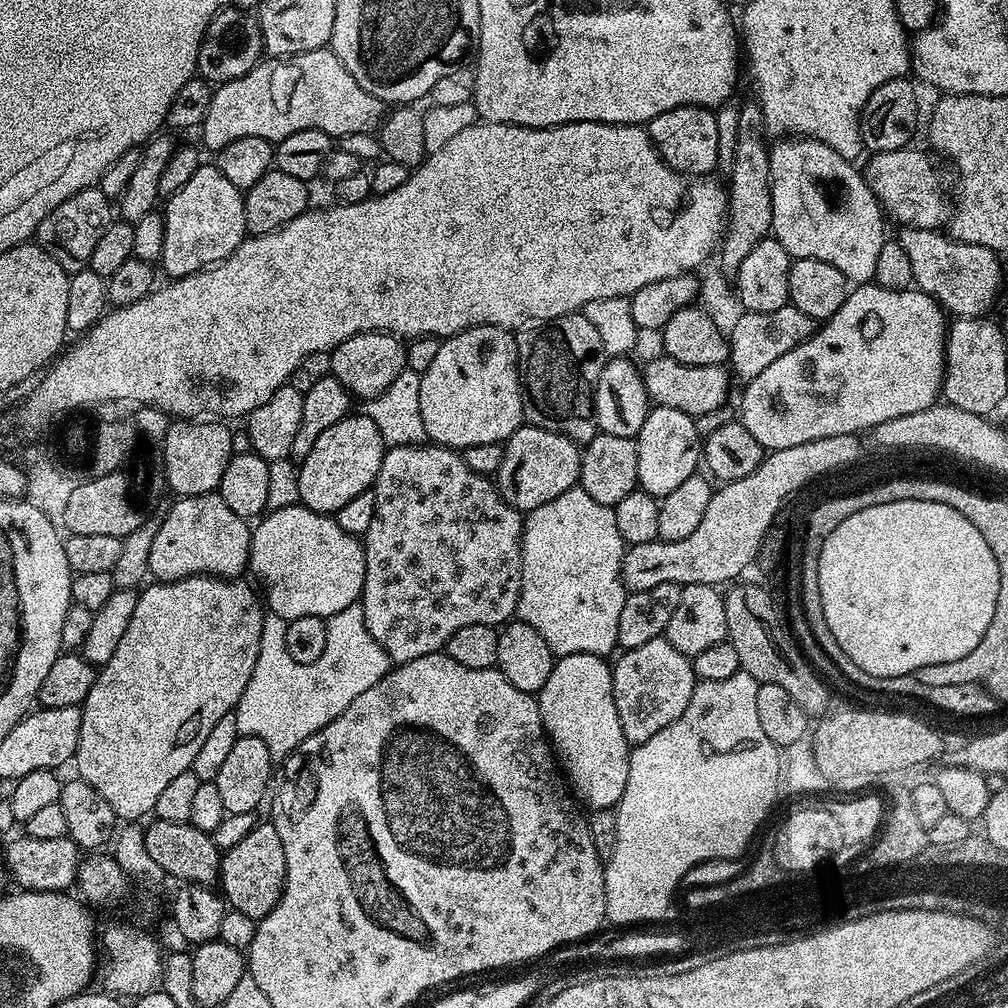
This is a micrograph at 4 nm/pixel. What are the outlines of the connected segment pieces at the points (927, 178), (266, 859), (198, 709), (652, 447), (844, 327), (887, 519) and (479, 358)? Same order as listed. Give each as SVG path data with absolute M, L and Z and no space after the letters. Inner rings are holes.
M916 146L899 148L898 150L886 150L885 152L873 152L867 157L868 169L863 169L862 175L868 181L870 190L876 196L881 208L889 217L897 220L897 225L905 228L921 228L922 230L940 230L949 223L953 201L944 193L944 188L940 185L938 177L932 173L932 164L928 161L928 156L924 152L919 152Z
M258 822L253 829L246 834L238 845L225 851L220 858L219 891L226 901L227 907L238 914L246 914L246 918L260 921L278 906L280 895L284 892L286 882L286 850L282 850L282 838L278 838L278 830L270 822Z
M188 576L184 580L149 583L139 593L134 614L131 615L130 624L126 627L126 632L122 635L122 640L118 643L114 656L97 671L94 686L90 686L90 694L86 694L80 708L82 730L78 730L78 746L74 757L75 775L90 786L94 786L94 790L98 790L98 794L102 794L102 798L106 798L106 802L110 802L110 810L114 810L117 821L140 820L147 812L148 815L155 813L156 803L163 788L171 780L178 778L178 774L191 769L194 757L198 755L198 749L206 742L210 730L214 730L214 725L222 718L233 715L237 702L242 698L242 690L246 690L246 682L250 682L250 674L254 674L266 615L265 605L262 603L257 589L253 588L244 581L244 578Z
M656 406L649 411L642 430L634 437L638 450L639 491L663 498L681 482L686 482L686 478L697 475L702 464L702 432L696 429L696 424L697 421L682 414L682 410Z
M875 282L861 284L849 291L846 302L842 302L842 306L838 306L838 310L833 316L823 321L813 331L809 340L803 340L798 346L794 346L794 350L782 354L782 358L774 358L774 362L770 362L770 366L766 366L766 370L762 370L762 374L758 374L758 378L747 381L743 385L744 397L740 400L740 416L738 416L738 420L739 423L746 426L746 430L750 430L750 434L754 434L754 438L758 438L758 442L766 450L802 446L802 442L814 442L818 438L830 438L838 434L846 434L847 436L860 434L863 433L863 428L865 430L874 429L888 419L915 414L937 403L944 387L945 359L946 313L933 296L919 291L915 287L890 290L889 288L881 288Z
M899 500L898 502L886 502L866 506L858 510L858 514L850 514L846 522L838 522L838 530L829 534L827 540L822 542L822 550L818 558L818 586L822 594L822 614L824 624L834 634L835 640L853 656L856 664L870 666L871 672L905 672L910 670L913 674L922 666L934 666L954 662L958 658L966 658L978 642L982 642L982 634L986 634L986 626L990 626L990 618L994 618L994 606L998 602L998 586L1000 575L998 574L998 562L986 546L986 538L958 510L950 506L942 506L942 502L922 502L921 500Z
M483 324L477 328L468 328L465 332L459 332L441 339L438 355L434 357L434 363L431 364L430 370L422 373L420 381L422 382L422 426L424 427L425 437L431 443L443 444L446 448L455 448L457 450L472 446L482 446L482 442L499 444L508 440L525 423L524 394L520 387L520 368L516 365L516 337L507 328Z

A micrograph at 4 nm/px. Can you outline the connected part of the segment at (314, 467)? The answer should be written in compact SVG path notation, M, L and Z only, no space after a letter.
M350 414L345 420L334 422L334 426L330 426L330 430L322 430L322 434L318 434L318 442L314 442L310 454L306 454L306 458L299 461L300 477L296 480L296 488L300 491L299 503L303 504L305 508L315 512L335 514L339 508L346 506L346 502L350 502L350 498L358 498L358 494L369 491L375 485L386 445L382 434L379 433L378 426L371 418L367 414L356 415Z

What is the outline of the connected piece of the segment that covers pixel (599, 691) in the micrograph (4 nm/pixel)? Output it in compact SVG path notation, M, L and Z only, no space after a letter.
M594 654L559 657L552 665L550 678L546 678L546 686L538 693L538 703L540 721L575 799L581 805L589 804L592 810L615 809L626 790L630 745L614 707L609 661Z

